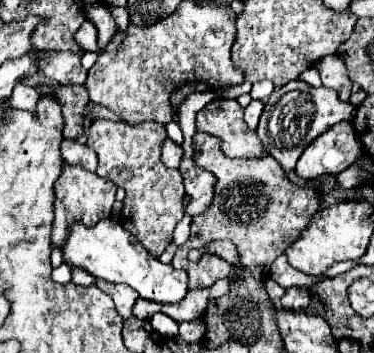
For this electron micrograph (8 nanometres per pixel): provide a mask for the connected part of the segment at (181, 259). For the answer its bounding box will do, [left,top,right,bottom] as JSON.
[173,133,319,289]

